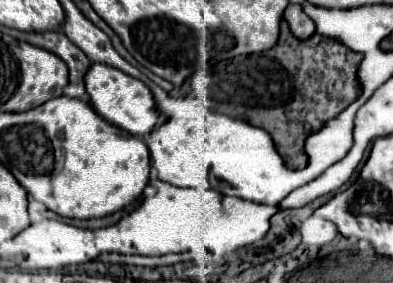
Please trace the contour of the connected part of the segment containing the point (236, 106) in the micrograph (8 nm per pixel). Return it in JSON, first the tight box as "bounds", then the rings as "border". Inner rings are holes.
{"bounds":[224,22,360,168],"border":[[[282,22],[278,44],[274,48],[240,58],[236,70],[226,66],[224,112],[252,126],[264,128],[272,136],[286,166],[304,168],[308,164],[304,140],[360,96],[360,84],[356,80],[360,58],[360,54],[320,34],[312,34],[308,40],[298,40],[290,34],[288,24]],[[266,66],[272,66],[272,70],[266,70]]]}

